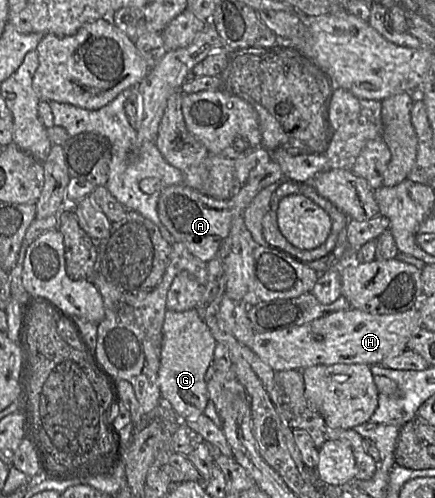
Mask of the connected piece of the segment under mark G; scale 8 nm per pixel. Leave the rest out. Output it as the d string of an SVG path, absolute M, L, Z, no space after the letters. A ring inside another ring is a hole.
M196 309L167 310L162 328L162 346L158 386L161 399L181 420L190 420L204 414L210 402L206 373L213 362L217 341Z

